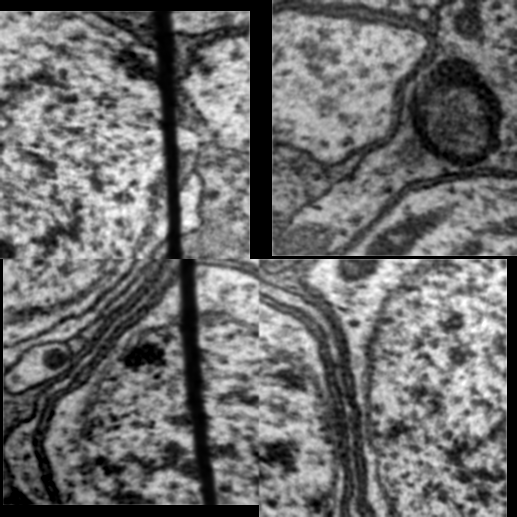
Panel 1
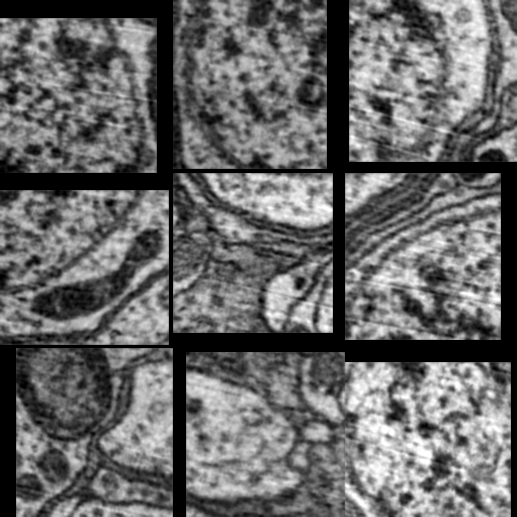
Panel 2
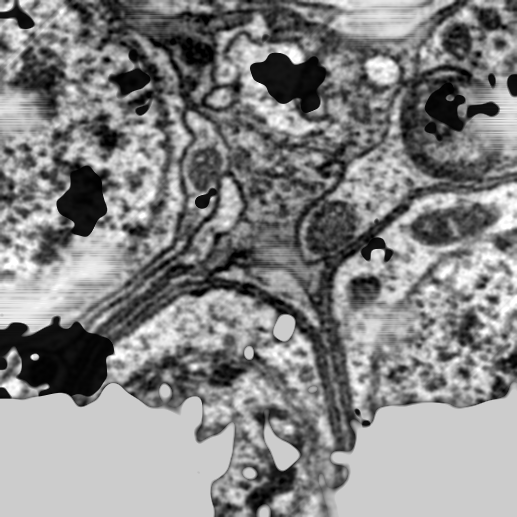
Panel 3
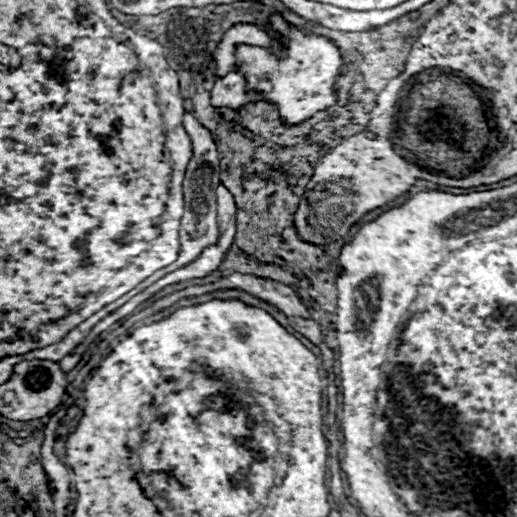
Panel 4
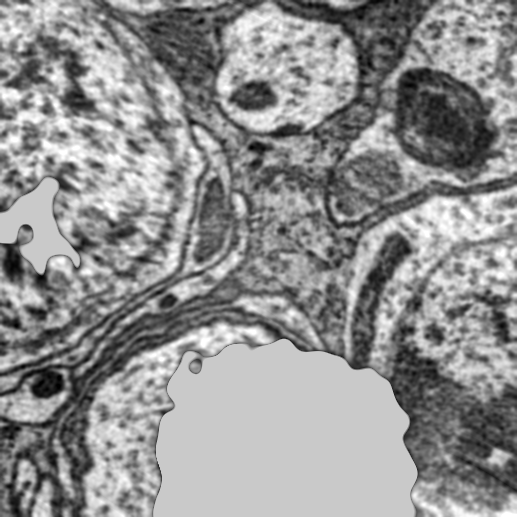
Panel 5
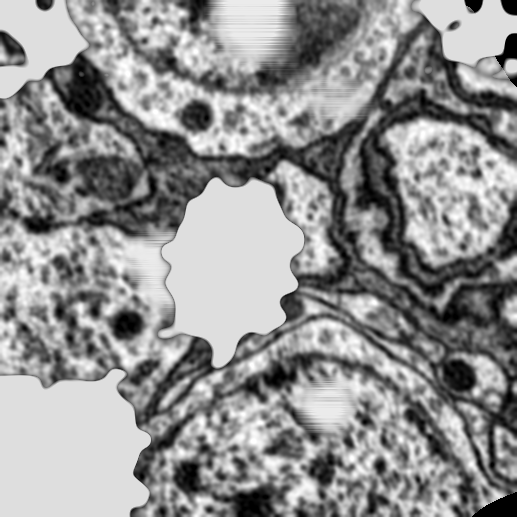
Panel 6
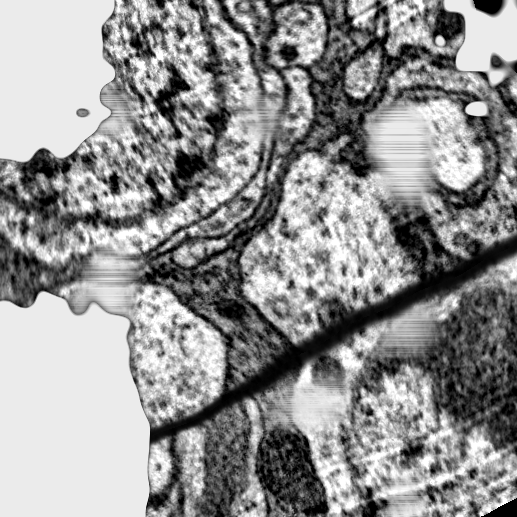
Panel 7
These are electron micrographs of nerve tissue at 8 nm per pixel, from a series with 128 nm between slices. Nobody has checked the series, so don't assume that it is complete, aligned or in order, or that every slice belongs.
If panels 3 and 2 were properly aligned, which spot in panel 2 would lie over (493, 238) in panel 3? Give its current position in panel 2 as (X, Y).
(13, 284)

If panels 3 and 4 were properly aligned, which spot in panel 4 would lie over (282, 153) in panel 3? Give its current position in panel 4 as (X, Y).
(266, 148)

